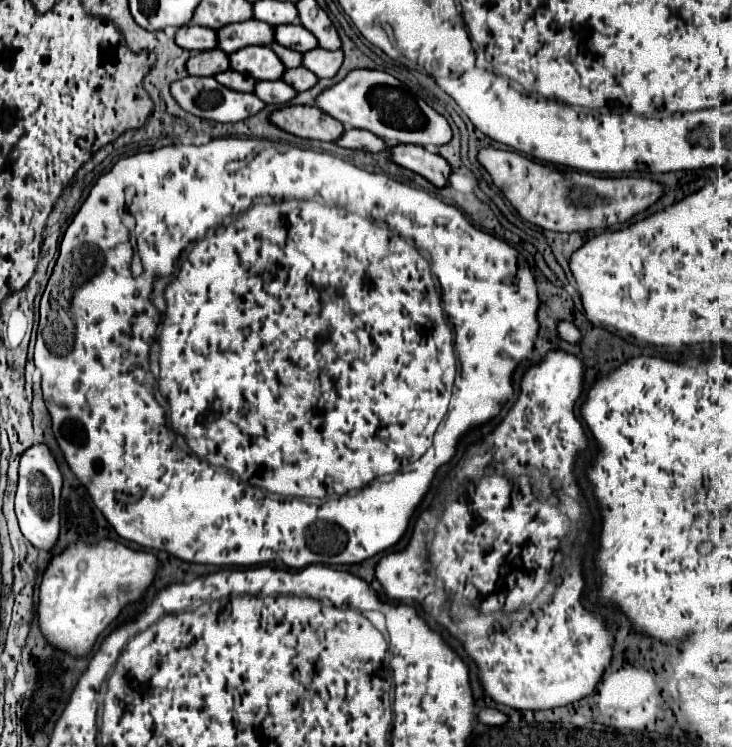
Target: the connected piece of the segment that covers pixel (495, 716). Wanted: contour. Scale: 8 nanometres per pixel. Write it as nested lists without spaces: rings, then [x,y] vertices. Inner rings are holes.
[[[486,708],[486,710],[478,711],[477,721],[483,724],[492,724],[492,726],[500,726],[500,724],[508,722],[508,716],[496,708]]]

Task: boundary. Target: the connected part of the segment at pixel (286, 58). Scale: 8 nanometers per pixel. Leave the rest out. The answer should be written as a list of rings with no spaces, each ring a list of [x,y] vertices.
[[[284,46],[274,48],[274,52],[276,52],[276,54],[278,54],[278,58],[284,62],[284,66],[286,66],[286,68],[302,66],[302,54],[300,54],[300,52],[290,50],[290,48],[284,48]]]

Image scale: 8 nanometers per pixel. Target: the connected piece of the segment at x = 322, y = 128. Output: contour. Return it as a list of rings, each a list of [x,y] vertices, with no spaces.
[[[288,106],[272,114],[272,122],[300,138],[334,142],[344,134],[344,126],[316,106]]]

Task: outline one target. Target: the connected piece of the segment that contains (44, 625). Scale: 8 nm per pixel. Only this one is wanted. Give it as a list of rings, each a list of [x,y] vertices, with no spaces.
[[[114,540],[94,546],[80,542],[66,548],[50,562],[40,586],[38,618],[46,640],[72,656],[86,656],[98,634],[116,620],[120,610],[142,598],[158,568],[160,562],[154,554],[130,550]]]

